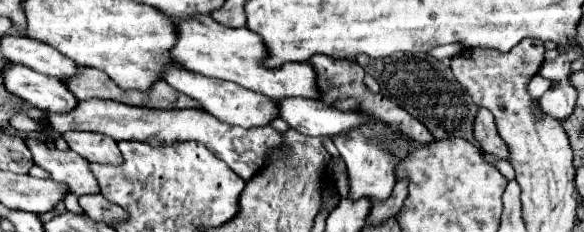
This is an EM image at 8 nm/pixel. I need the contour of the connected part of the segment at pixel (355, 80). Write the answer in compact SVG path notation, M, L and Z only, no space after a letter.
M317 55L309 63L313 63L317 69L317 81L321 85L321 101L325 101L327 105L333 105L341 111L357 111L359 109L359 111L371 113L373 117L381 117L385 123L397 125L401 131L409 133L419 143L433 143L435 141L435 137L427 131L427 127L421 125L415 117L411 117L405 109L401 109L399 105L395 105L393 101L389 101L381 93L371 93L363 83L363 69L355 61L341 61L341 59Z

